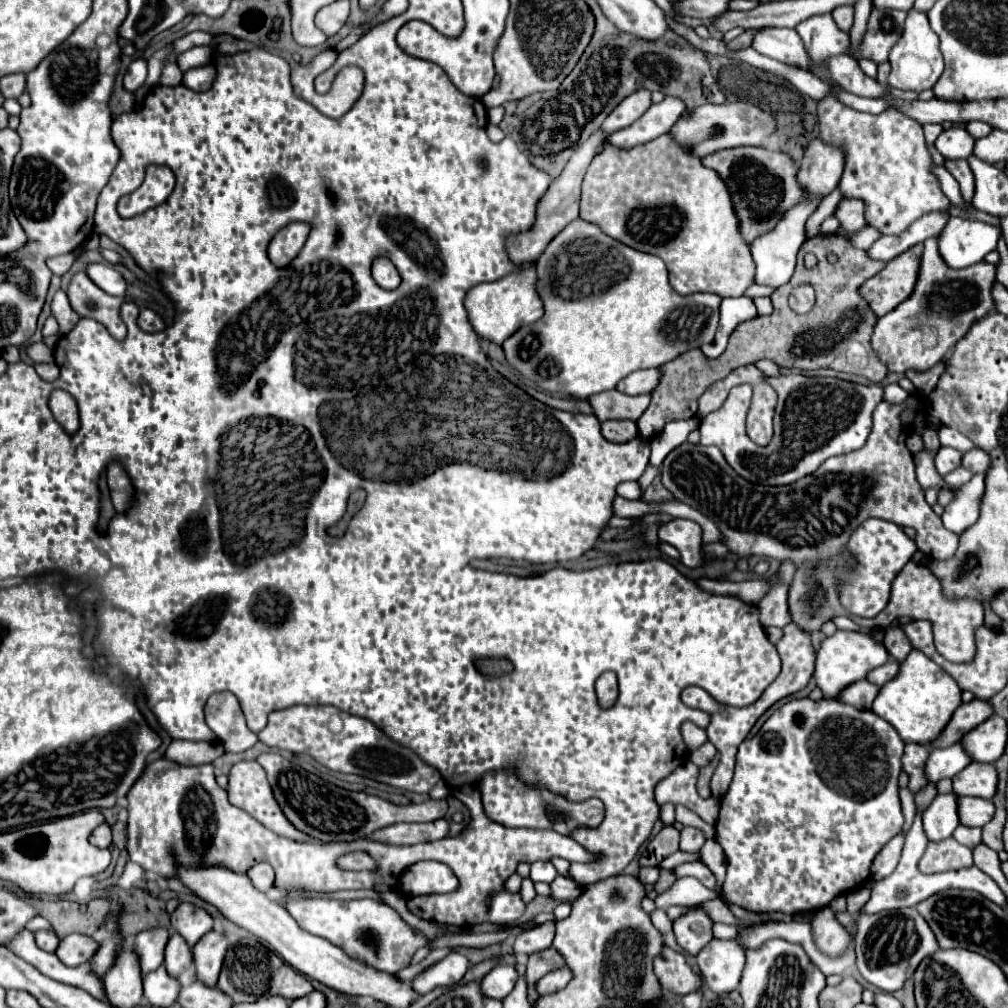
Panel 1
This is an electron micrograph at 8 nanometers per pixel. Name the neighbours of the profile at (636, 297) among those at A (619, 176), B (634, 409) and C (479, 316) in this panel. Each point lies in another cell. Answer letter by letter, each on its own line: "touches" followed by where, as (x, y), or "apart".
A: touches (651, 254)
B: touches (600, 392)
C: touches (542, 307)

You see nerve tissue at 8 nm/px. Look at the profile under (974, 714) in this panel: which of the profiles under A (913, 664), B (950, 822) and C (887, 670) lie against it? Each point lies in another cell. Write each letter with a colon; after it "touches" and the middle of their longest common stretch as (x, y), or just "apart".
A: touches (945, 725)
B: apart
C: apart

